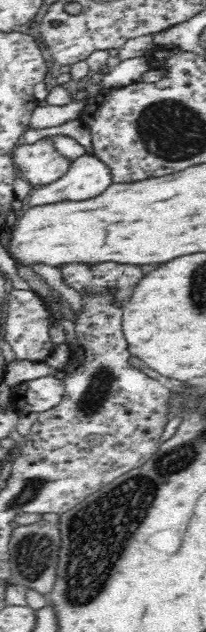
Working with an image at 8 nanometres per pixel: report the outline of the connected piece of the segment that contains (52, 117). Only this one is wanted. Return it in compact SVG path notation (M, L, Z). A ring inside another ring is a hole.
M87 100L72 102L64 107L54 107L46 103L39 103L31 113L30 128L46 129L62 125L67 121L80 118L83 115Z

